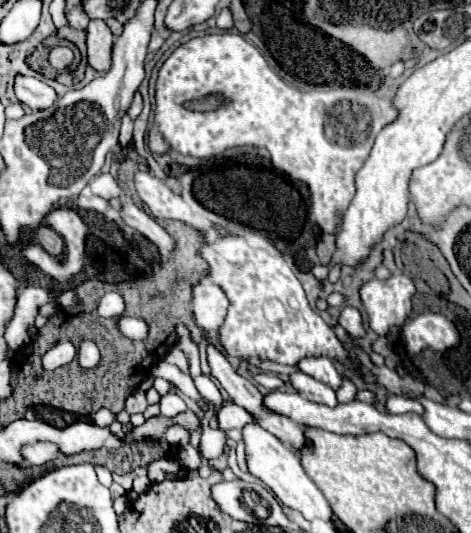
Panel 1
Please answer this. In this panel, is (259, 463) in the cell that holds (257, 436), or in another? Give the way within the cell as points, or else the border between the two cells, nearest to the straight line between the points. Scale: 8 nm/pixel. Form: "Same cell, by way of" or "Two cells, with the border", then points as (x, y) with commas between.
Same cell, by way of (257, 450)

